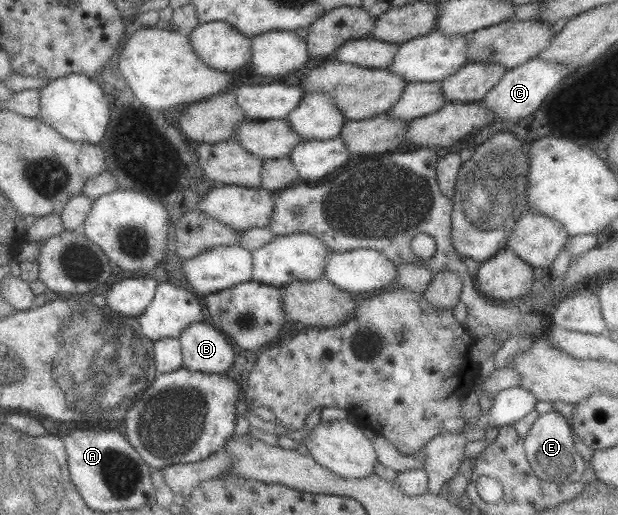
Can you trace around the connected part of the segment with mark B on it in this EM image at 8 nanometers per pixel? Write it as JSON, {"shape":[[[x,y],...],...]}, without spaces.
{"shape":[[[193,323],[179,334],[178,340],[182,367],[189,371],[223,374],[233,363],[231,341],[214,325]]]}

